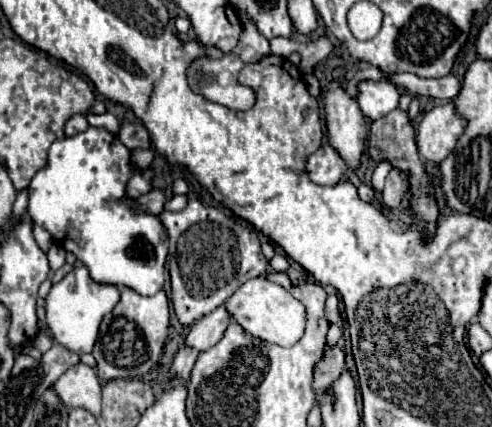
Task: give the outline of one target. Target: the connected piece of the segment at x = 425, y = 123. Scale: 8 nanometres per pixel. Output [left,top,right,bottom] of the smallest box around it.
[417,102,467,164]

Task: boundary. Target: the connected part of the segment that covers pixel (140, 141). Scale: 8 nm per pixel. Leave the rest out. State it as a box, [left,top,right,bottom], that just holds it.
[119,122,151,148]

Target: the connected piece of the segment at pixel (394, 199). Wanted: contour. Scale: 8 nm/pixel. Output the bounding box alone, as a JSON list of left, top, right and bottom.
[383,168,407,208]

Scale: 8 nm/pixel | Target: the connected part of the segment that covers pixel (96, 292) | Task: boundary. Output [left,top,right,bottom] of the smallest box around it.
[45,266,121,354]

